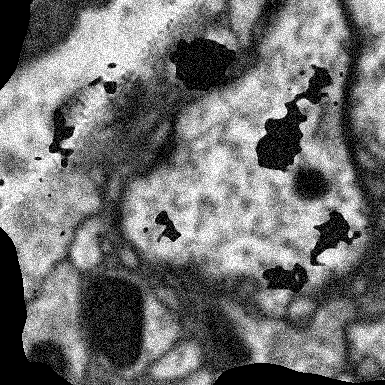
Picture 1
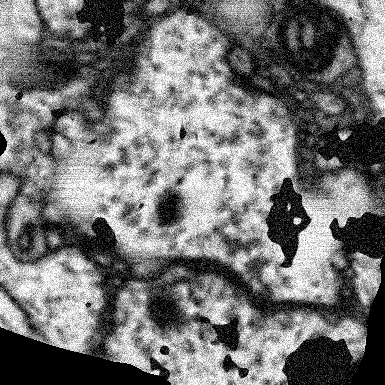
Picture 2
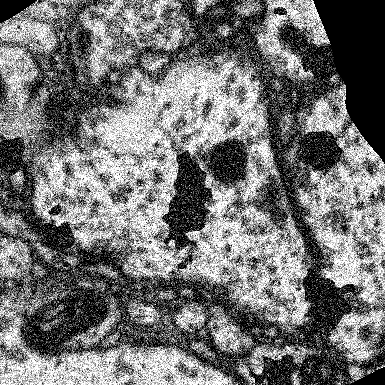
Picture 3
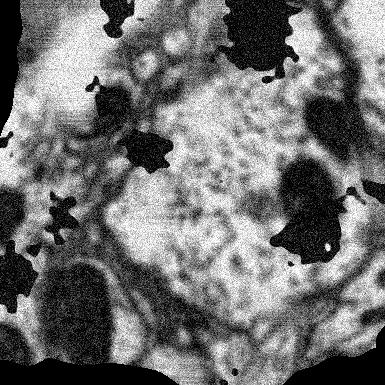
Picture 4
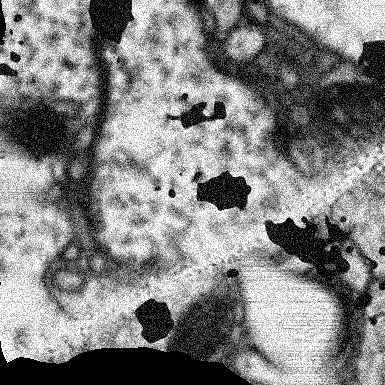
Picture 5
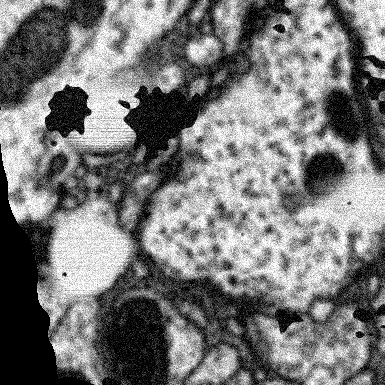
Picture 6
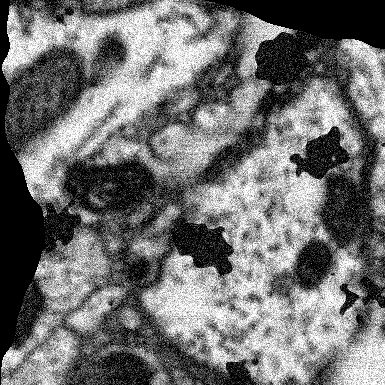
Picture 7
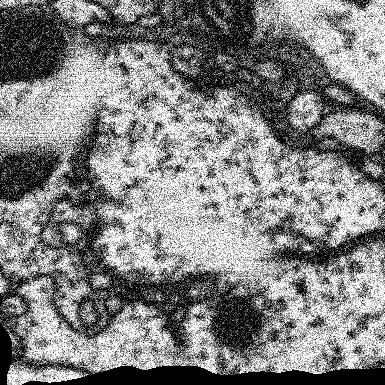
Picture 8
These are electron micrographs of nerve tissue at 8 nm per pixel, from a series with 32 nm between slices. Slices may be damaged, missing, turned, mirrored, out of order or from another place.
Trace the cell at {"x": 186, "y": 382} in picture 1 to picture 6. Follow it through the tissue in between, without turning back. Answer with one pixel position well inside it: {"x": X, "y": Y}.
{"x": 243, "y": 381}

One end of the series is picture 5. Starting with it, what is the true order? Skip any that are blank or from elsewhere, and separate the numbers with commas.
5, 8, 2, 1, 3, 6, 4, 7

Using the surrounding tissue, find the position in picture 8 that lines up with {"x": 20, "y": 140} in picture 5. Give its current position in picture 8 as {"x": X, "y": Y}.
{"x": 231, "y": 343}

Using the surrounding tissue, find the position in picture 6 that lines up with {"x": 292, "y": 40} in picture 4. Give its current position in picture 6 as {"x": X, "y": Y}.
{"x": 311, "y": 22}

